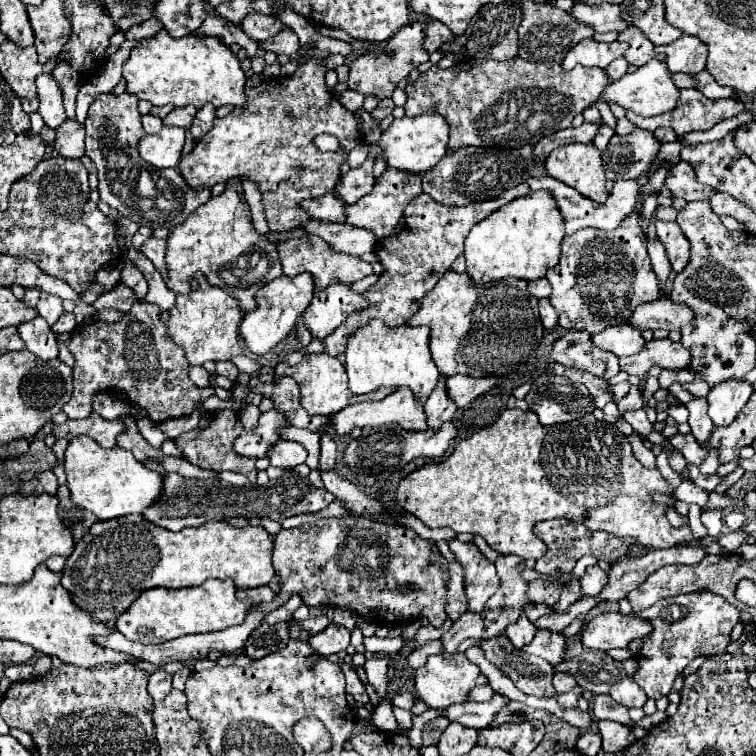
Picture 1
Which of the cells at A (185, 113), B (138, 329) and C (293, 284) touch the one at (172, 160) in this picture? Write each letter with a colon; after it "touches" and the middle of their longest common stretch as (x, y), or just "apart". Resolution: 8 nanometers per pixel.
A: touches (175, 126)
B: apart
C: apart

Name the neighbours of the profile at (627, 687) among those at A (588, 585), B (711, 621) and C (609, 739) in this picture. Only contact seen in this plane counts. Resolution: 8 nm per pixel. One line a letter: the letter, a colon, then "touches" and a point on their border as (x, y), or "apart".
A: apart
B: touches (640, 687)
C: apart

